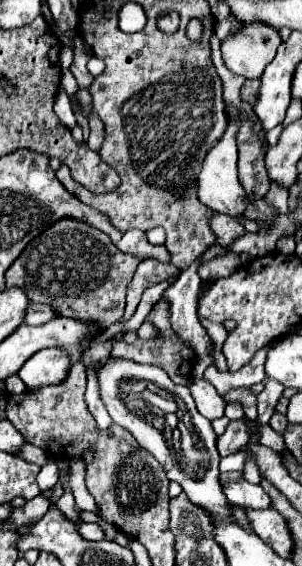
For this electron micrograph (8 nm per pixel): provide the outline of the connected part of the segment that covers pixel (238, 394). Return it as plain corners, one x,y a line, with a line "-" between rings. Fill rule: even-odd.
249,388
232,389
226,393
226,395
222,395
222,399
224,399
226,403
241,403
244,411
244,416
247,419
255,420
257,418
257,397
-
251,401
253,401
253,414

